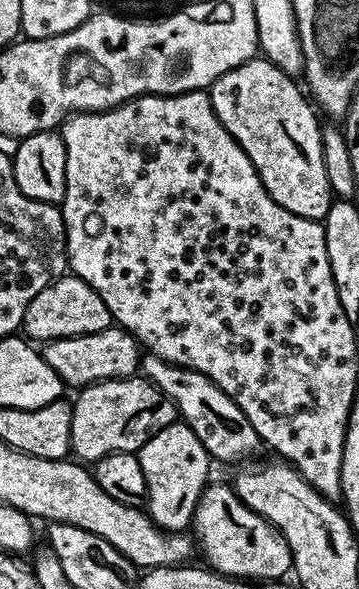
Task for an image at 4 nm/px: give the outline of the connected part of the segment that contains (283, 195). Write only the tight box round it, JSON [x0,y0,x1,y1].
[210,56,334,220]

